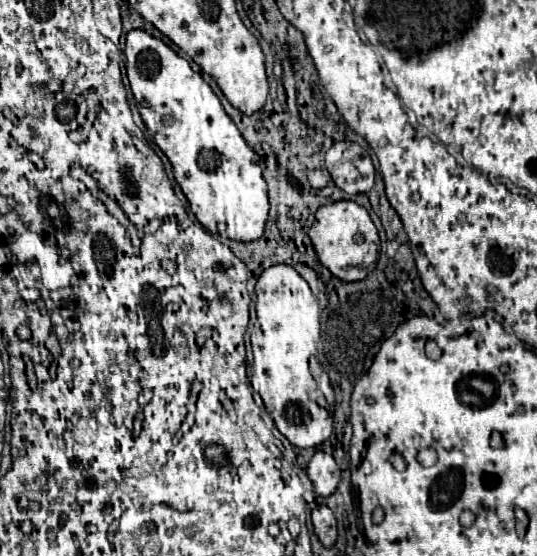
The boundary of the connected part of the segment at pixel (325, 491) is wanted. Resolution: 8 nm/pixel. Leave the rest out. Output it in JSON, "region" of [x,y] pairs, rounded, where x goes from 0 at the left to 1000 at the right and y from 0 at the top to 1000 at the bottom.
{"region":[[[601,809],[587,813],[587,820],[579,824],[579,831],[572,838],[572,853],[583,867],[587,888],[594,888],[594,892],[616,892],[635,860],[635,845],[624,835],[620,820]]]}

